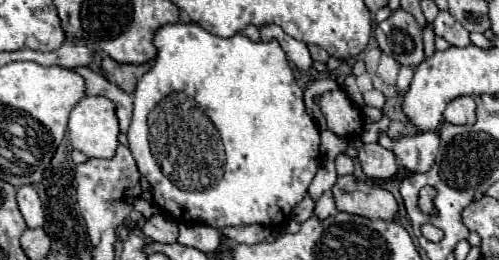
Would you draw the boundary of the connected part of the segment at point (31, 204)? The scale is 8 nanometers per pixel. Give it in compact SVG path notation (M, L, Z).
M21 186L17 190L17 204L19 204L19 210L21 210L29 228L43 226L45 212L43 212L43 204L41 204L33 186Z

